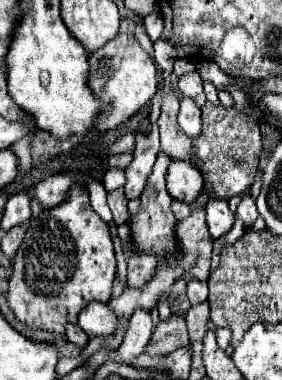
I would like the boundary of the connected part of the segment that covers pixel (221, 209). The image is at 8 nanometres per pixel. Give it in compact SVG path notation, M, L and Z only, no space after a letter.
M210 199L206 205L206 225L212 239L222 237L232 229L234 213L228 207L226 199Z

